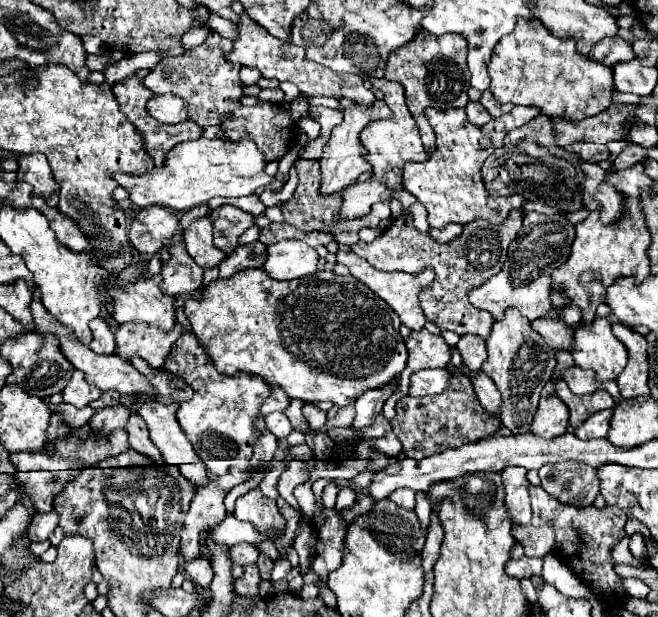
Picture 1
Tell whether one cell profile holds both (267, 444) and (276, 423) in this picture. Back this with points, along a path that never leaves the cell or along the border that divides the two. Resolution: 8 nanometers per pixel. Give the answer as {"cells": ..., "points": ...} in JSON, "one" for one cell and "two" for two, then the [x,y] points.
{"cells":"two","points":[[265,417],[267,431],[272,432],[272,434],[276,436],[276,438],[279,440]]}

